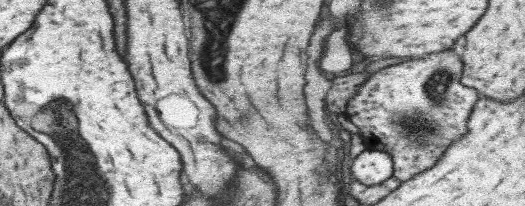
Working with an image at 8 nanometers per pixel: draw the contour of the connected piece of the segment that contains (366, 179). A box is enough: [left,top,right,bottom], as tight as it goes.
[350,149,393,185]

